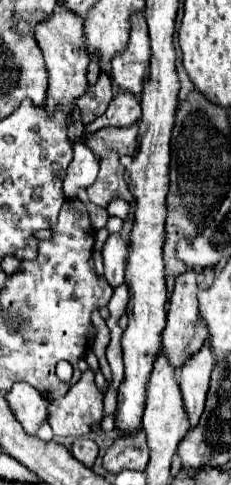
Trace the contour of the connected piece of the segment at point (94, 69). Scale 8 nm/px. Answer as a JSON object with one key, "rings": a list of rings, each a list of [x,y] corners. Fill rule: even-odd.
{"rings":[[[95,53],[95,55],[91,57],[90,63],[87,68],[87,80],[89,85],[95,85],[95,83],[97,83],[99,74],[100,74],[99,55]]]}

